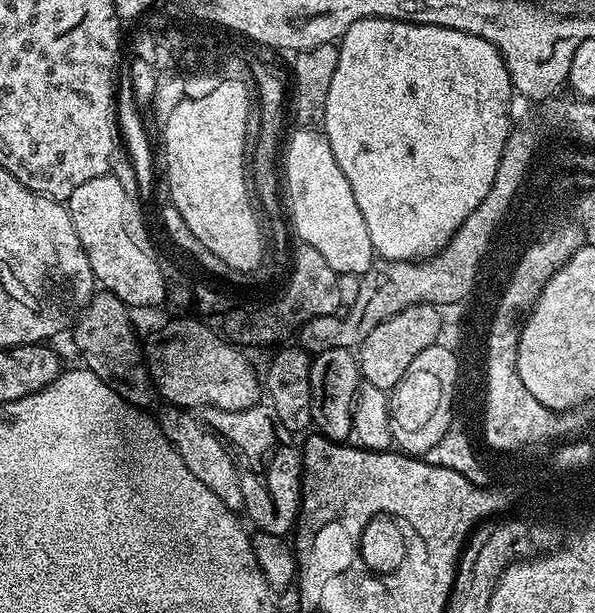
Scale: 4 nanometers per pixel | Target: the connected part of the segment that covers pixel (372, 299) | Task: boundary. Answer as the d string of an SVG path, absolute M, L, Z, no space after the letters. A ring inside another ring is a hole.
M502 162L501 171L497 173L494 192L482 204L472 220L428 260L382 260L374 259L371 267L361 276L359 298L348 305L345 321L337 324L336 315L311 318L299 329L299 346L310 354L347 348L360 349L361 343L379 326L379 322L387 322L399 310L407 310L407 306L416 304L432 304L435 296L442 303L445 300L457 300L457 296L465 296L465 288L469 288L469 280L473 280L473 268L477 268L477 256L481 256L481 248L485 248L485 240L489 240L489 232L493 232L497 220L505 212L506 203L513 196L518 181L521 180L524 166L515 166L513 162Z

